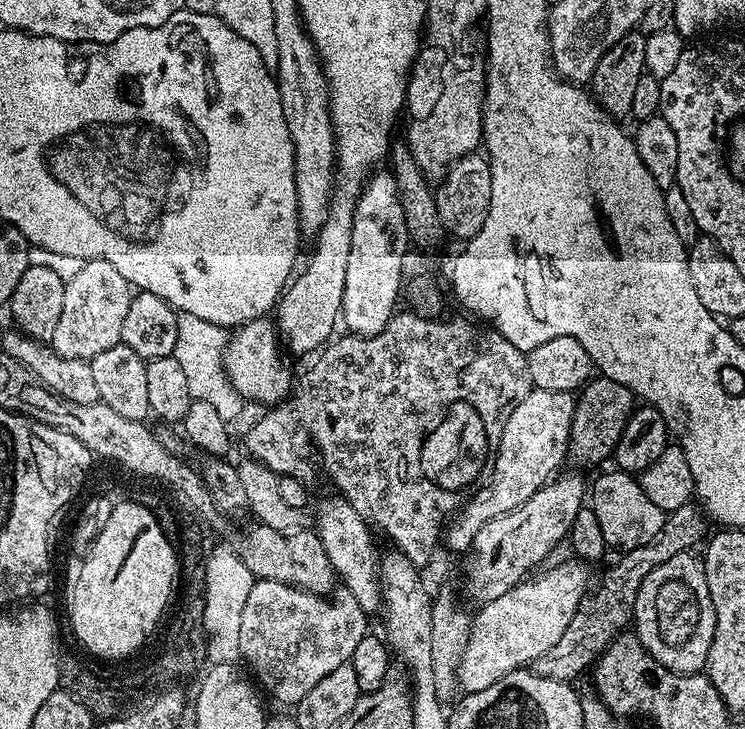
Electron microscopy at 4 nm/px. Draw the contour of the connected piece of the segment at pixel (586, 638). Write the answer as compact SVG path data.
M693 503L679 507L678 510L669 513L662 526L659 535L653 538L647 544L634 547L623 551L621 556L604 574L598 586L593 587L591 594L586 594L579 603L578 610L571 618L570 623L566 626L565 633L559 638L546 655L536 659L530 666L530 670L539 677L550 677L555 680L566 680L569 682L575 681L575 677L580 675L587 667L588 669L599 659L601 653L605 651L616 640L616 637L621 635L627 628L628 624L633 619L633 607L637 602L638 590L641 589L642 581L646 575L650 574L655 567L662 565L663 562L668 562L674 555L691 551L701 539L701 542L707 537L706 522L708 523L705 513Z

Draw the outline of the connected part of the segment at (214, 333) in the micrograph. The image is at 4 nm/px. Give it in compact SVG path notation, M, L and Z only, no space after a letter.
M177 311L178 340L174 355L178 358L182 370L186 373L186 382L190 385L193 400L210 402L215 412L223 420L235 422L240 411L246 408L246 402L234 390L230 378L224 369L224 347L228 345L229 329L218 326L214 322L206 322L206 318L197 318L195 314Z

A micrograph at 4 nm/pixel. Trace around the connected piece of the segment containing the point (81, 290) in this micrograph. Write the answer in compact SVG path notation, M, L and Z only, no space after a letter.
M85 260L80 273L70 278L64 286L66 298L62 301L62 315L50 347L62 358L78 358L91 362L98 354L122 342L122 321L134 289L118 269L105 260Z

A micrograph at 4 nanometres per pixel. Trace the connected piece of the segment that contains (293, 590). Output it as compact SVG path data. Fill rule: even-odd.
M256 580L242 610L240 657L264 690L295 706L322 678L351 661L355 647L368 634L367 620L368 614L343 586L327 598L292 584Z

